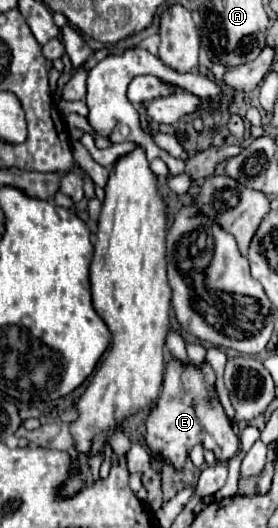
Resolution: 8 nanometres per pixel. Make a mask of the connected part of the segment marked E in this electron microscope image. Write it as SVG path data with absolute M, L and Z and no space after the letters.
M176 361L168 363L164 375L164 387L158 399L156 409L150 413L146 421L146 445L154 449L154 453L168 459L176 469L182 469L186 461L186 453L196 445L202 443L206 449L214 451L220 463L228 463L240 451L240 439L234 433L214 387L214 371L208 363L202 367L180 365Z

